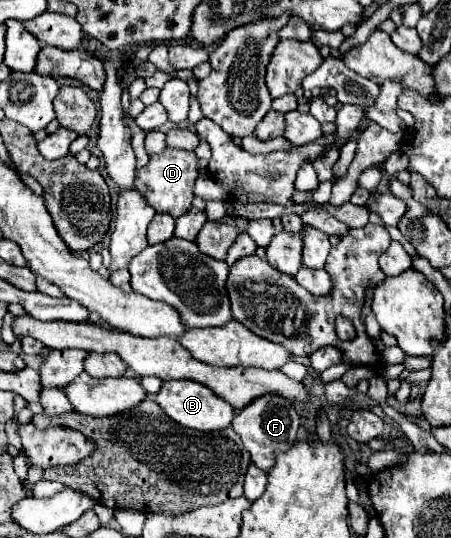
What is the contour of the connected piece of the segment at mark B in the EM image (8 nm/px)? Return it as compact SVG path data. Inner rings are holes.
M188 379L164 381L160 393L156 395L156 403L162 407L162 411L170 419L174 419L182 427L190 427L194 431L220 431L220 429L226 429L232 423L232 417L234 417L234 409L226 401L218 399L204 385L200 385L196 381L188 381Z

